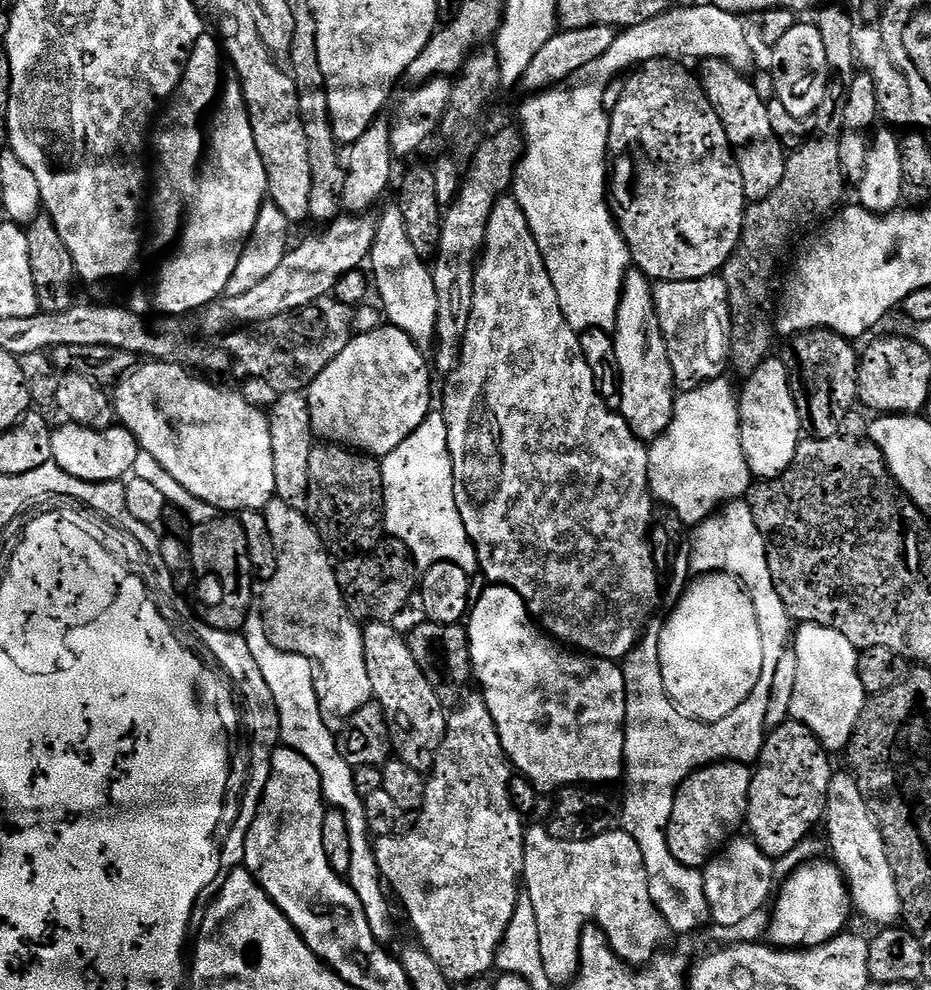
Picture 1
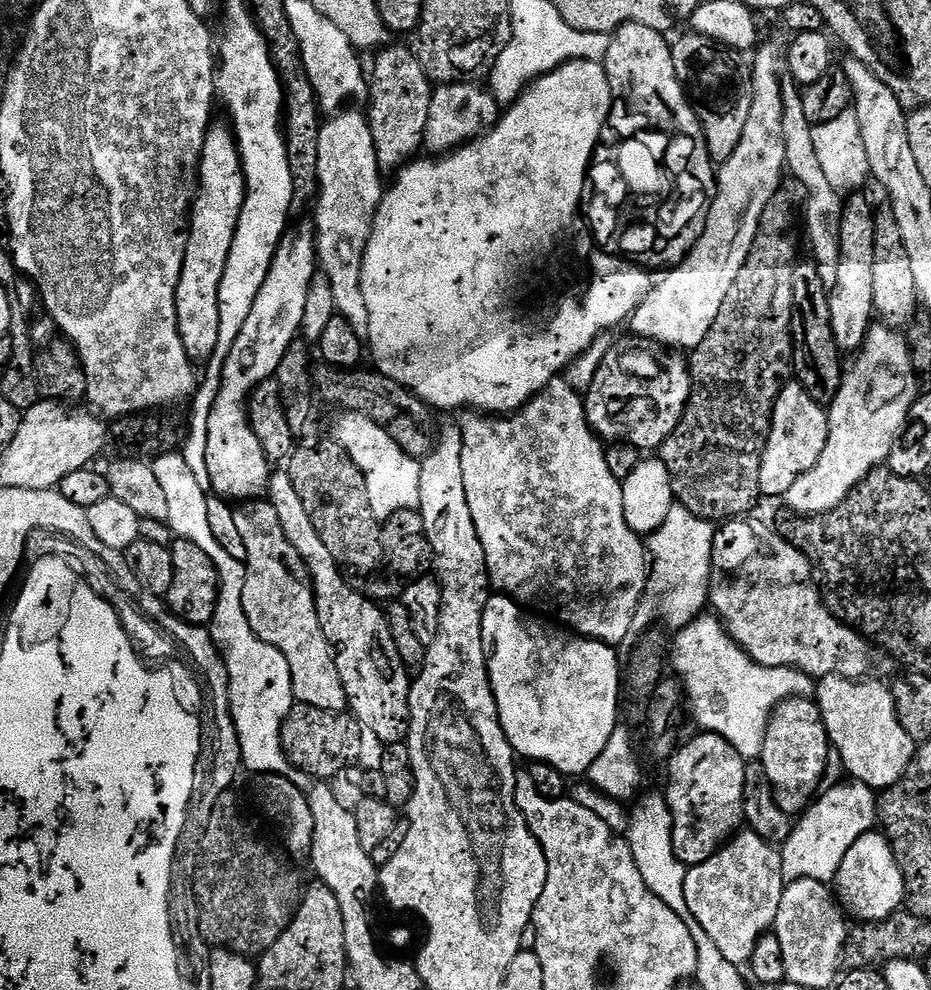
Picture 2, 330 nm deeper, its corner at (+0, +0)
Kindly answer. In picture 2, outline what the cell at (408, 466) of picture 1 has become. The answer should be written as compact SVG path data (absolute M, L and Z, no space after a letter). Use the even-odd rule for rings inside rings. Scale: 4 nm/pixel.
M344 412L337 418L330 436L348 451L350 458L354 458L358 470L362 470L377 520L383 522L402 510L419 509L421 461L406 454L402 446L398 446L398 442L390 438L386 429L380 428L373 420L362 414Z

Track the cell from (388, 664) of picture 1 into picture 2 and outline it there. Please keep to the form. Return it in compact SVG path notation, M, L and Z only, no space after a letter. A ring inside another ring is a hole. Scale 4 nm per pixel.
M287 470L273 471L267 495L274 510L278 510L286 538L294 546L294 550L298 550L302 562L308 567L308 579L312 591L316 593L318 622L329 644L335 648L338 674L346 690L351 715L367 731L369 728L381 740L381 745L401 743L408 734L413 681L408 667L398 654L398 646L394 646L387 615L381 609L380 612L376 609L379 608L377 601L363 591L355 592L347 584L349 581L336 563L334 554L330 554L330 549L326 542L322 542L314 522L310 522L310 514L306 514L306 506L302 506L302 498L298 498L298 490Z

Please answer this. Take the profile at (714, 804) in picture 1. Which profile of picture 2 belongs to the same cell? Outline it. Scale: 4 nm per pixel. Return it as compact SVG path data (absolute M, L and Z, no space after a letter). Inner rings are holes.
M706 731L699 735L689 744L681 743L666 764L674 854L686 866L706 862L741 827L744 818L745 760L722 736Z

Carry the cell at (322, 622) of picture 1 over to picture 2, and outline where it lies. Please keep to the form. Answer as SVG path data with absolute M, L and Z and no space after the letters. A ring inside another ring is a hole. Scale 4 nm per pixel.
M257 498L241 503L236 508L238 534L242 541L243 555L246 557L246 571L242 588L242 606L246 610L246 618L250 622L250 630L262 638L270 646L274 646L286 658L290 666L292 679L292 694L299 703L306 706L318 706L318 710L327 712L342 712L348 708L346 690L342 686L342 678L338 674L333 645L329 644L322 626L318 622L316 609L316 593L312 591L308 579L308 567L302 562L298 550L286 538L286 530L274 510L271 502Z

